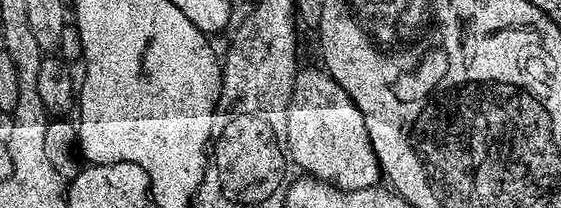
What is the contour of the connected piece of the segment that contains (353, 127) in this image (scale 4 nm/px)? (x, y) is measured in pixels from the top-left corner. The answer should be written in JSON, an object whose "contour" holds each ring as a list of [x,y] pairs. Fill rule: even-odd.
{"contour":[[[323,69],[317,71],[301,70],[296,77],[296,84],[288,106],[286,121],[286,141],[288,142],[288,158],[293,164],[301,167],[305,176],[320,179],[323,183],[333,183],[344,191],[357,191],[367,187],[375,187],[381,182],[380,162],[376,160],[374,149],[370,145],[370,137],[366,131],[364,114],[354,105],[354,101]]]}

